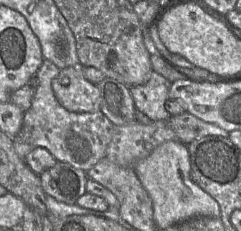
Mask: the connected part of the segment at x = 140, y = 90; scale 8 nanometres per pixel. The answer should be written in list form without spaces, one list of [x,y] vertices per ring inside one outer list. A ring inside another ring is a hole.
[[[152,71],[144,84],[130,87],[135,108],[152,121],[167,121],[171,117],[171,114],[165,109],[165,102],[169,99],[170,84],[171,82],[165,77]]]

